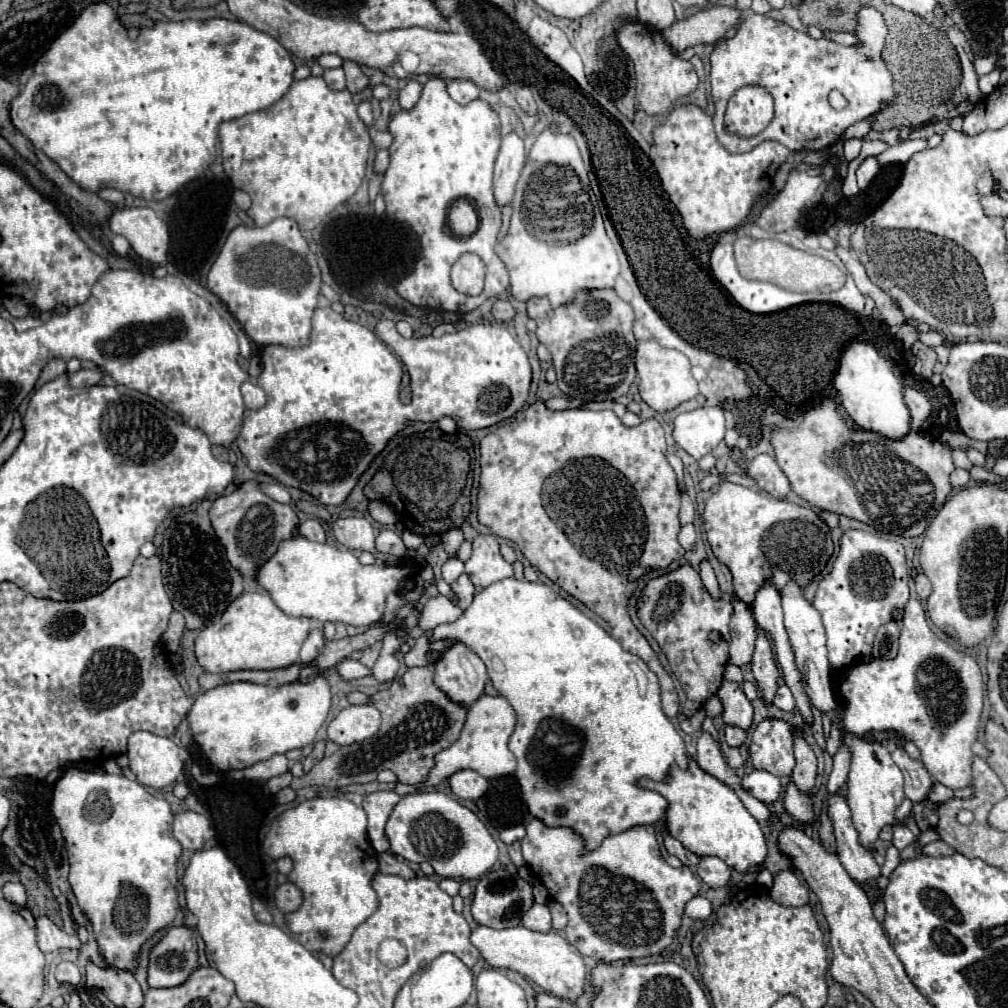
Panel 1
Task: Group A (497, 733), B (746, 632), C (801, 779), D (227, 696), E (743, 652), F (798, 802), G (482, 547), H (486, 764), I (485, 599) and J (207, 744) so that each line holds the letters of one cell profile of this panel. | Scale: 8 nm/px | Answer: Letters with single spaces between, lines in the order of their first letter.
A H
B E
C
D J
F
G
I

